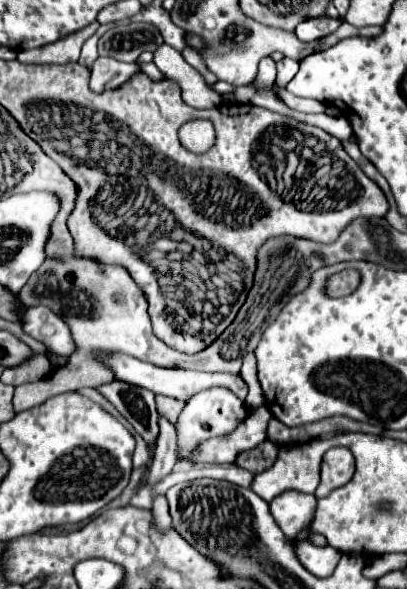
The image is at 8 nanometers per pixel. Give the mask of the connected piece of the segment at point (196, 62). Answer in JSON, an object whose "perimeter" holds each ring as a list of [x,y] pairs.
{"perimeter":[[[185,47],[182,51],[185,61],[192,65],[206,79],[208,85],[214,85],[218,79],[212,75],[212,72],[206,67],[200,56],[190,47]]]}

